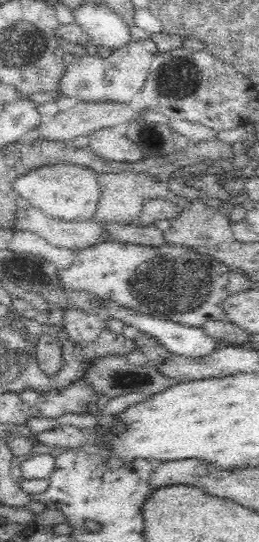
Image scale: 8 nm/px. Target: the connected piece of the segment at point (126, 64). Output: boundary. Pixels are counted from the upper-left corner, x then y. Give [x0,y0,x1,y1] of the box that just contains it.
[55,37,159,105]

